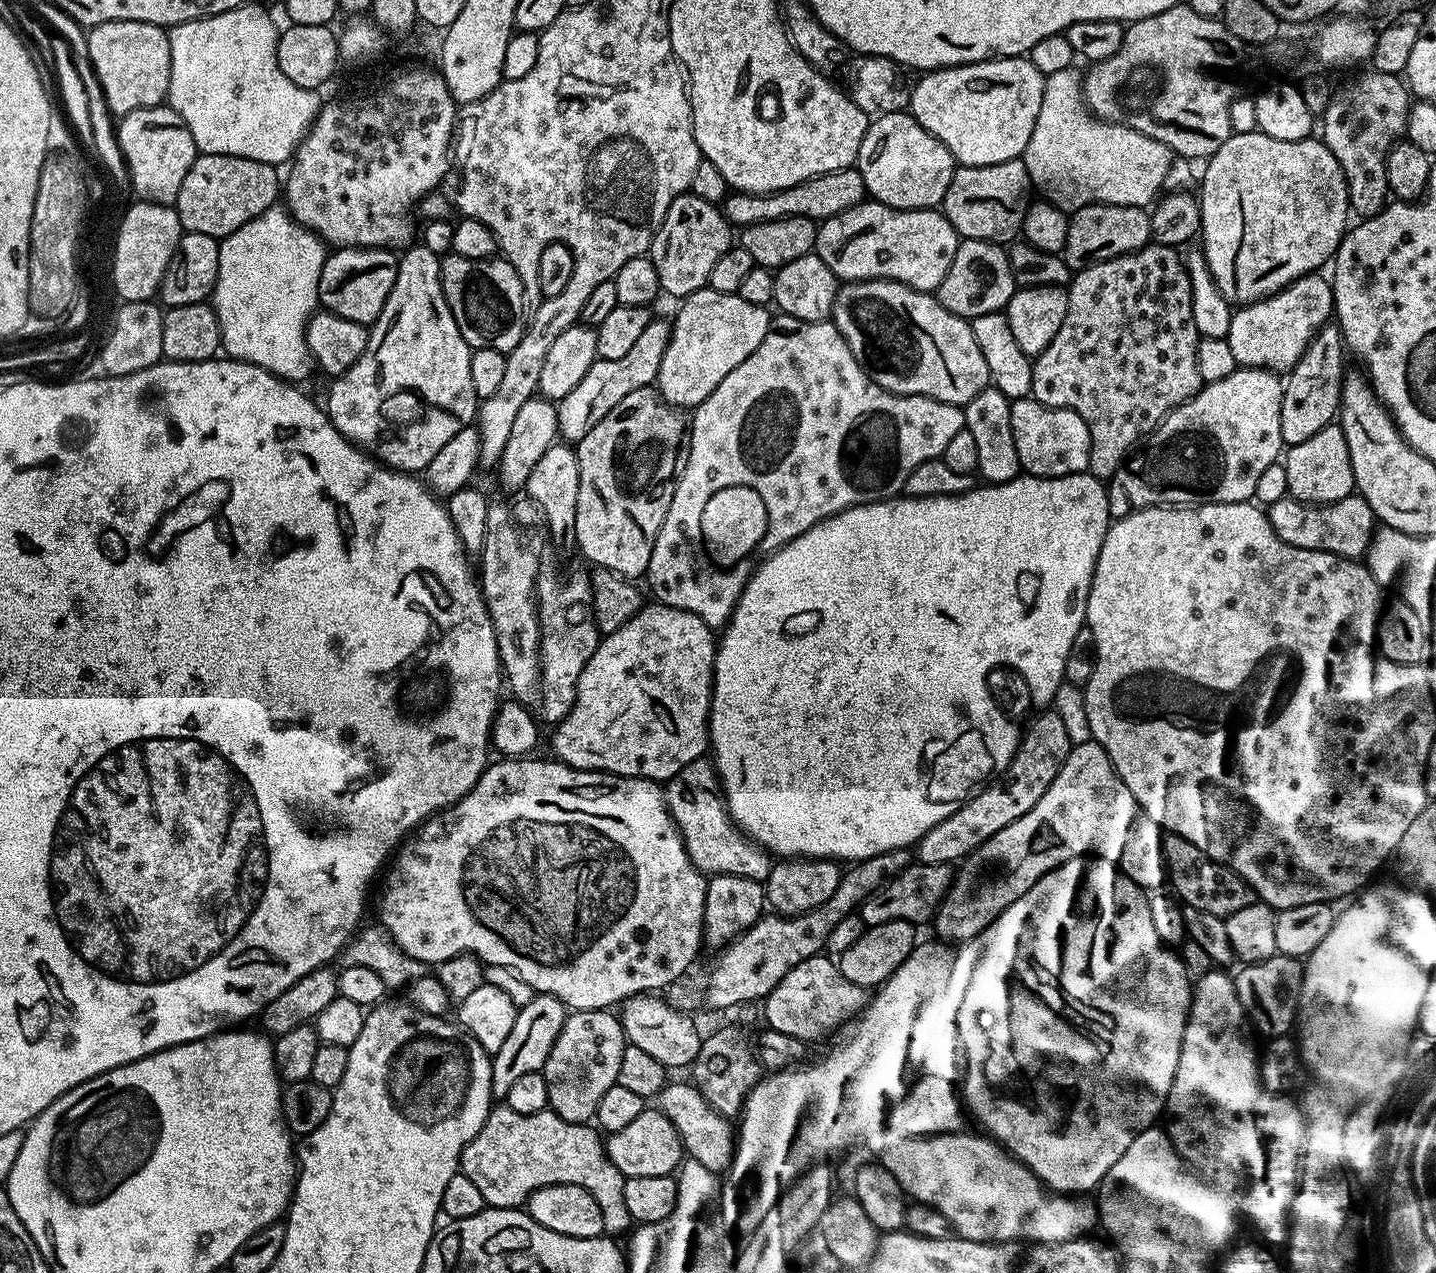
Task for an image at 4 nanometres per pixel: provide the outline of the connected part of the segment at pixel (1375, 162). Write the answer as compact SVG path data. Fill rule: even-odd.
M1367 71L1333 91L1322 117L1322 139L1330 154L1338 158L1338 166L1342 166L1351 211L1361 212L1364 218L1375 216L1389 199L1386 158L1392 145L1404 136L1410 103L1409 89L1399 75Z

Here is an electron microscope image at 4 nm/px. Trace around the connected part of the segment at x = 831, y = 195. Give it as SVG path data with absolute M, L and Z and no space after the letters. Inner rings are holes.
M853 166L834 170L830 174L822 174L810 178L806 182L798 182L798 186L790 186L786 190L777 192L755 192L733 191L722 205L722 211L729 225L743 230L749 224L777 220L787 216L805 216L817 222L829 220L831 216L842 214L850 210L855 204L865 203L866 193L860 169Z

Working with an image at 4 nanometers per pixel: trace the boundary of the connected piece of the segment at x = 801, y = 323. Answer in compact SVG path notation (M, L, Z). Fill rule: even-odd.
M780 314L780 315L777 315L777 317L778 317L778 318L777 318L777 320L776 320L776 317L775 317L775 320L774 320L774 324L775 324L775 327L773 327L773 328L772 328L772 329L771 329L771 330L769 330L769 331L768 331L768 333L767 333L767 334L766 334L766 338L762 338L762 342L761 342L761 343L760 343L760 345L759 345L759 346L758 346L758 350L754 350L754 354L750 354L750 358L746 358L746 362L742 362L742 366L738 366L738 367L737 367L737 368L735 368L735 369L734 369L734 370L730 370L730 374L726 374L726 378L722 378L722 382L718 382L718 386L717 386L717 387L716 387L716 388L715 388L715 389L714 389L714 390L713 390L713 391L712 391L712 392L711 392L711 393L710 393L710 394L709 394L709 396L707 396L707 398L705 398L705 400L704 400L704 401L702 401L702 403L701 403L701 404L699 404L699 405L698 405L698 407L697 407L697 408L695 408L695 410L694 410L694 411L693 411L693 412L692 412L692 413L691 413L691 416L690 416L690 435L689 435L689 438L688 438L688 442L687 442L687 445L686 445L686 455L685 455L685 456L684 456L684 457L683 457L683 460L682 460L682 467L681 467L681 469L680 469L680 471L679 471L679 473L678 473L678 479L677 479L677 481L676 481L676 489L675 489L675 490L674 490L674 494L673 494L673 495L672 495L672 501L671 501L671 502L670 502L670 510L666 510L666 518L665 518L665 519L664 519L664 521L663 521L663 522L662 522L662 530L658 530L658 538L657 538L657 539L656 539L656 541L655 541L655 542L654 542L654 550L653 550L653 551L652 551L652 553L651 553L651 554L650 554L650 566L649 566L649 567L648 567L648 571L647 571L647 573L646 573L646 581L647 581L647 580L648 580L648 584L649 584L649 586L650 586L650 587L652 587L652 592L653 592L653 594L654 594L654 595L656 595L656 596L653 596L653 597L655 597L655 599L656 599L656 600L657 600L657 601L659 601L659 603L661 603L661 604L665 604L665 605L666 605L666 606L670 606L670 607L671 607L671 608L677 608L677 609L678 609L678 610L686 610L686 611L687 611L687 612L689 612L689 613L690 613L690 614L696 614L696 615L698 615L698 616L700 616L700 617L701 617L701 618L702 618L702 622L706 622L706 626L707 626L707 627L708 627L708 628L710 628L710 629L713 629L713 630L720 630L720 629L723 629L723 627L724 627L724 625L725 625L725 624L727 624L727 622L728 622L728 619L730 619L730 618L731 618L731 617L732 617L732 611L733 611L733 610L734 610L734 609L735 609L735 608L736 608L736 603L737 603L737 602L738 602L738 598L739 598L739 597L740 597L740 595L741 595L741 594L742 594L742 590L743 590L743 589L744 589L744 587L745 587L745 586L746 586L746 582L747 582L747 581L748 581L748 580L749 580L749 578L750 578L750 577L751 577L751 576L752 576L752 574L753 574L753 571L754 571L754 559L753 559L753 560L752 560L752 555L754 555L754 554L755 554L755 552L756 552L756 551L758 551L758 550L759 550L759 548L760 548L760 547L762 547L762 546L763 546L763 544L764 544L764 548L765 548L765 549L764 549L764 550L763 550L763 551L764 551L764 552L765 552L765 553L768 553L768 554L771 554L771 553L774 553L774 552L777 552L777 551L778 551L778 549L779 549L779 548L781 548L781 546L782 546L782 545L783 545L783 544L785 544L785 543L786 543L786 542L790 542L790 541L791 541L791 540L793 540L793 539L794 539L794 538L798 538L798 534L802 534L802 533L803 533L803 532L805 532L805 531L806 531L806 530L810 530L810 526L814 526L814 525L815 525L815 524L817 524L817 523L818 523L818 522L822 522L822 521L823 521L823 520L825 520L825 519L826 519L826 518L830 518L830 517L831 517L831 516L833 516L833 515L834 515L834 514L838 514L838 513L839 513L839 512L841 512L841 511L842 511L842 510L846 510L846 509L847 509L847 508L853 508L853 507L854 507L854 506L858 506L858 505L859 505L859 504L873 504L873 502L874 502L874 501L875 501L875 500L890 500L890 499L893 499L893 498L896 498L896 497L899 497L899 496L900 496L900 495L901 495L901 493L903 493L903 490L904 490L904 483L905 483L905 482L906 482L906 478L910 478L910 470L914 470L914 466L922 466L922 462L923 462L923 461L924 461L924 460L935 460L935 459L937 459L937 458L940 458L940 457L943 457L943 455L944 455L944 451L945 451L945 450L946 450L946 446L947 446L947 444L948 444L948 443L949 443L949 442L950 442L950 438L954 438L954 434L958 434L958 430L962 430L962 429L963 429L963 428L965 428L965 427L964 427L964 409L963 409L963 407L961 407L961 405L958 405L958 404L947 404L947 403L946 403L946 402L938 402L938 401L937 401L937 400L936 400L936 399L935 399L935 398L934 398L934 397L933 397L933 396L898 396L898 395L896 395L896 393L895 393L895 392L887 392L887 391L886 391L886 389L885 389L885 388L883 388L883 387L882 387L882 386L878 386L878 385L877 385L877 384L876 384L876 383L874 383L874 382L873 382L873 381L872 381L872 380L871 380L871 379L870 379L870 377L868 377L868 375L867 375L867 374L866 374L866 370L865 370L865 369L864 369L864 368L863 368L863 367L862 367L862 366L861 366L861 364L860 364L860 363L859 363L859 362L858 362L858 358L854 358L854 354L853 354L853 353L852 353L852 351L851 351L851 350L850 350L850 346L846 346L846 338L842 338L842 334L841 334L841 333L840 333L840 332L839 332L839 331L838 331L838 330L837 330L837 328L836 328L836 325L835 325L835 324L833 324L833 323L831 323L831 322L829 322L829 321L828 321L828 320L819 320L819 321L818 321L818 322L806 322L806 321L805 321L805 320L799 320L799 319L798 319L798 318L794 318L794 317L793 317L793 316L785 316L785 315L783 315L783 314Z

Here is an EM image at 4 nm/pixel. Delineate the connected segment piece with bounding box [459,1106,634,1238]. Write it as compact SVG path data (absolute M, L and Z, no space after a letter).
M496 1106L482 1130L462 1150L459 1171L478 1186L489 1208L520 1208L532 1193L546 1186L582 1186L602 1210L604 1232L620 1238L634 1224L622 1198L626 1178L610 1162L605 1141L599 1135L595 1127L571 1124L551 1110L523 1116L506 1106Z

